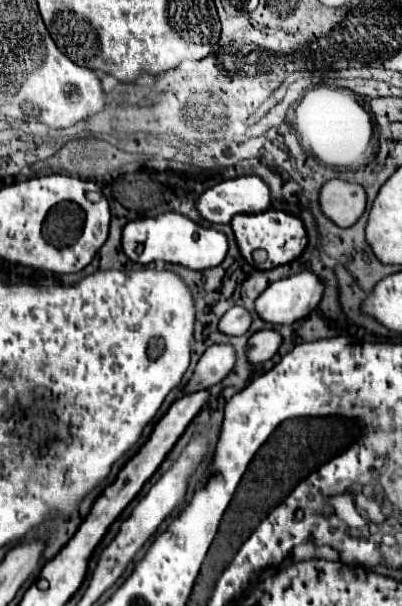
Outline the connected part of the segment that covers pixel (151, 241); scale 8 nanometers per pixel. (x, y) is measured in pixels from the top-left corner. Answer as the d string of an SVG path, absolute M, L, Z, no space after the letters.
M163 213L155 219L141 219L125 225L121 243L125 255L133 263L147 265L153 261L165 261L165 263L183 265L193 271L217 267L217 263L221 263L227 255L227 239L223 233L195 225L191 219L179 213Z

